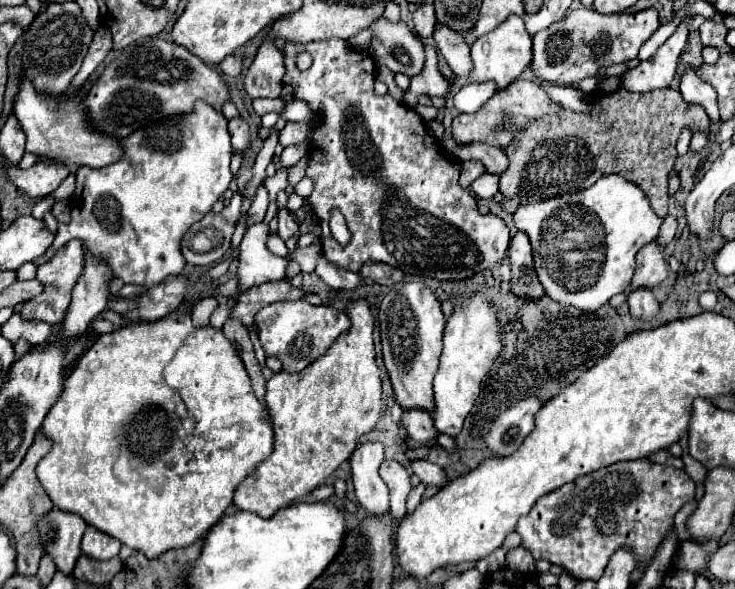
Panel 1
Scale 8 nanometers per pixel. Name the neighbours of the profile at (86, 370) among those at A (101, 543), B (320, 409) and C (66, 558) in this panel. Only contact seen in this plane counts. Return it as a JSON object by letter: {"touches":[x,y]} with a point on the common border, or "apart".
{"A":{"touches":[105,534]},"B":{"touches":[265,459]},"C":{"touches":[72,513]}}

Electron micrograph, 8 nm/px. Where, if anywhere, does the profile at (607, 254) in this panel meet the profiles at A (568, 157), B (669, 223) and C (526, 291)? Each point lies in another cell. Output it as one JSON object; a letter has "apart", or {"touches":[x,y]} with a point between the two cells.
{"A":{"touches":[591,185]},"B":{"touches":[659,228]},"C":{"touches":[533,261]}}

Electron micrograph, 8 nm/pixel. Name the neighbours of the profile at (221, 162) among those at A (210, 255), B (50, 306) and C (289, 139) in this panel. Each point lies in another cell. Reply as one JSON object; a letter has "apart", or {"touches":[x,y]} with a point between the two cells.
{"A":{"touches":[186,232]},"B":{"touches":[61,247]},"C":"apart"}

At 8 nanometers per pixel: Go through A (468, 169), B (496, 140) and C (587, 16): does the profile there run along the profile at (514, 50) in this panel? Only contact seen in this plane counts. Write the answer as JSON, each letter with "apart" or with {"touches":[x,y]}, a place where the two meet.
{"A":"apart","B":{"touches":[506,86]},"C":{"touches":[531,52]}}

